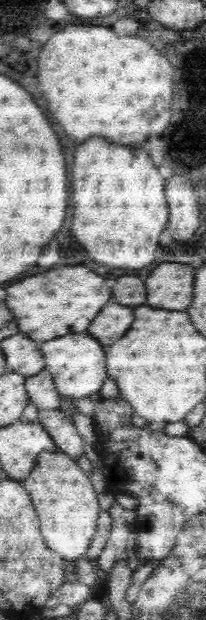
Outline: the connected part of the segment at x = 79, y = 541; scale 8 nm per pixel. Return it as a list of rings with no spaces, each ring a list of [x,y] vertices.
[[[60,450],[43,451],[39,453],[33,471],[21,482],[34,504],[47,547],[69,561],[87,558],[85,553],[95,535],[97,518],[102,510],[90,475],[78,460]]]

